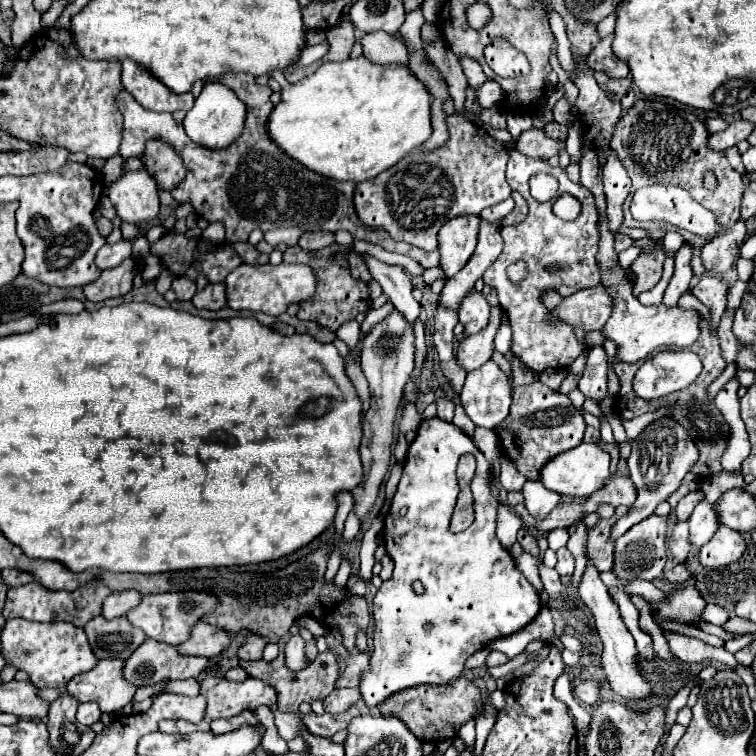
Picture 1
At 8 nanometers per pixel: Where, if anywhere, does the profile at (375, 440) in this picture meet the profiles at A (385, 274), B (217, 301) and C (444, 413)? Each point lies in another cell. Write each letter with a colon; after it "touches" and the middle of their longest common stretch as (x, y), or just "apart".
A: touches (403, 316)
B: apart
C: apart

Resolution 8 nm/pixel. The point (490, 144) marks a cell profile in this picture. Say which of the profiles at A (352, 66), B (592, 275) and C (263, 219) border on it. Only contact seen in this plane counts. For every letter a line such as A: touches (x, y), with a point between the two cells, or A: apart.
A: touches (388, 168)
B: touches (505, 169)
C: touches (383, 229)

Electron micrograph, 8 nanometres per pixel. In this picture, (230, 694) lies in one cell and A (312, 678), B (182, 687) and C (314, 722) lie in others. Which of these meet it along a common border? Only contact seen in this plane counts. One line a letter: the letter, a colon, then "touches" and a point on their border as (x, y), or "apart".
A: touches (269, 684)
B: touches (198, 687)
C: apart

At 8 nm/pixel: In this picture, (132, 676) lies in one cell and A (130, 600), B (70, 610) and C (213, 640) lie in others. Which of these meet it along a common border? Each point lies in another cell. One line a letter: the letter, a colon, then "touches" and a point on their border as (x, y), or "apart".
A: apart
B: apart
C: touches (189, 655)

